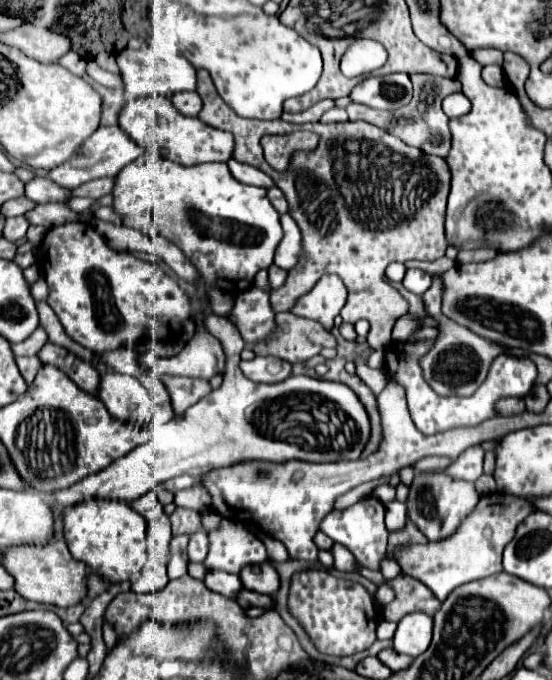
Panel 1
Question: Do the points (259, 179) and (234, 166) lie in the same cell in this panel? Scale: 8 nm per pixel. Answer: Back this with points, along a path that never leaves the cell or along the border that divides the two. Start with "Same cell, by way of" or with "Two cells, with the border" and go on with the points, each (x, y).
Same cell, by way of (245, 177)

